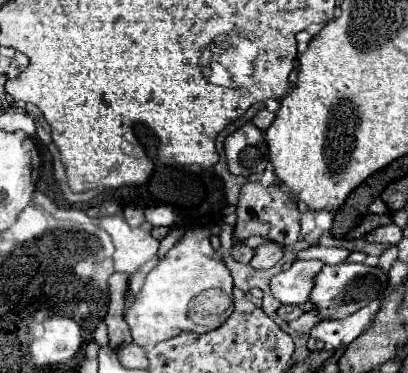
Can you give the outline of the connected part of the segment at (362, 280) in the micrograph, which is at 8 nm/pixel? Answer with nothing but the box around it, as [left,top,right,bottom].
[312,264,388,320]

